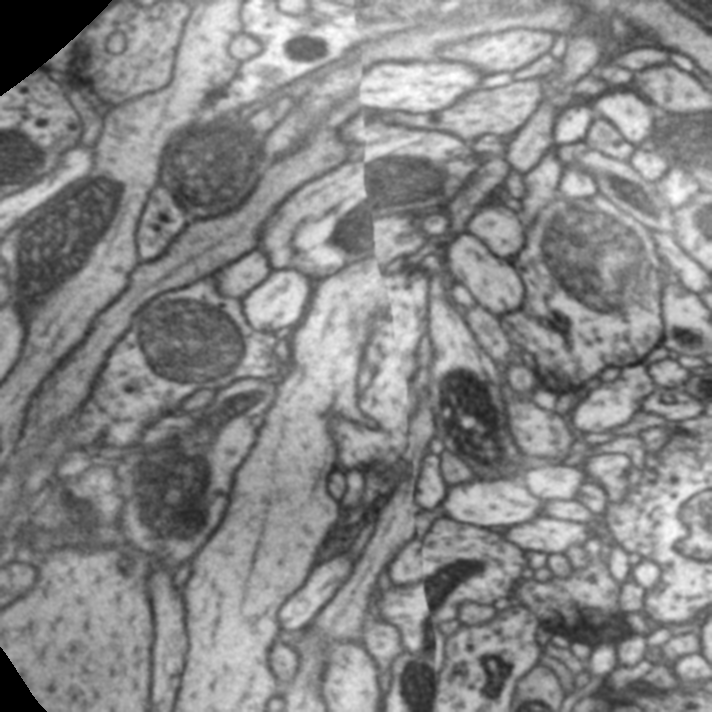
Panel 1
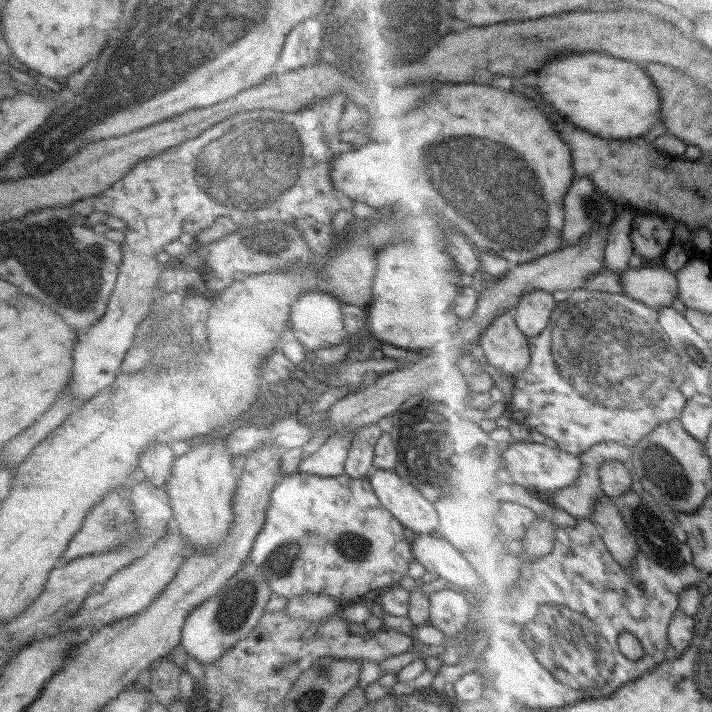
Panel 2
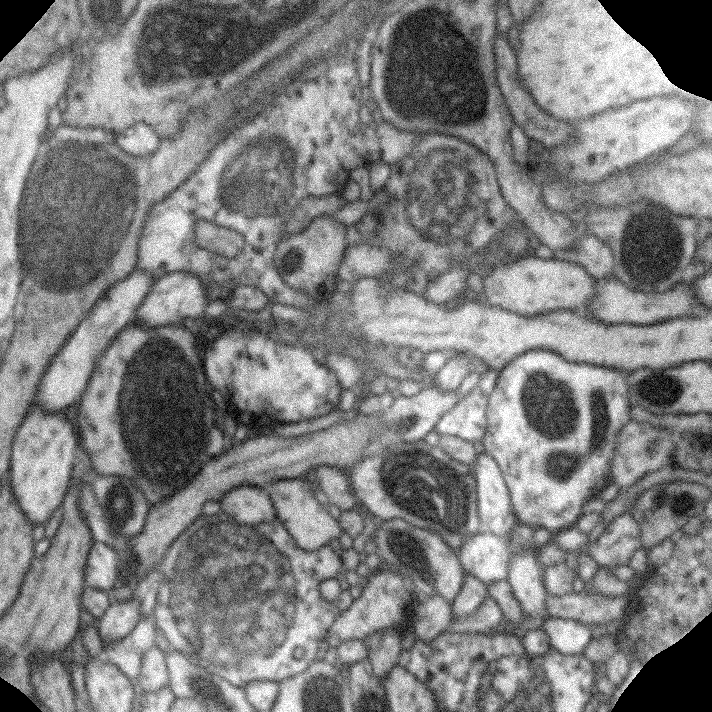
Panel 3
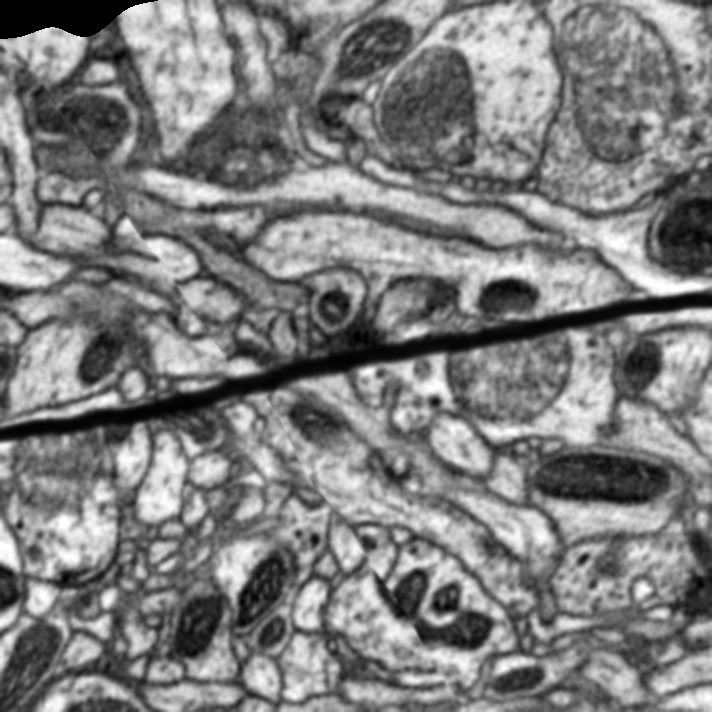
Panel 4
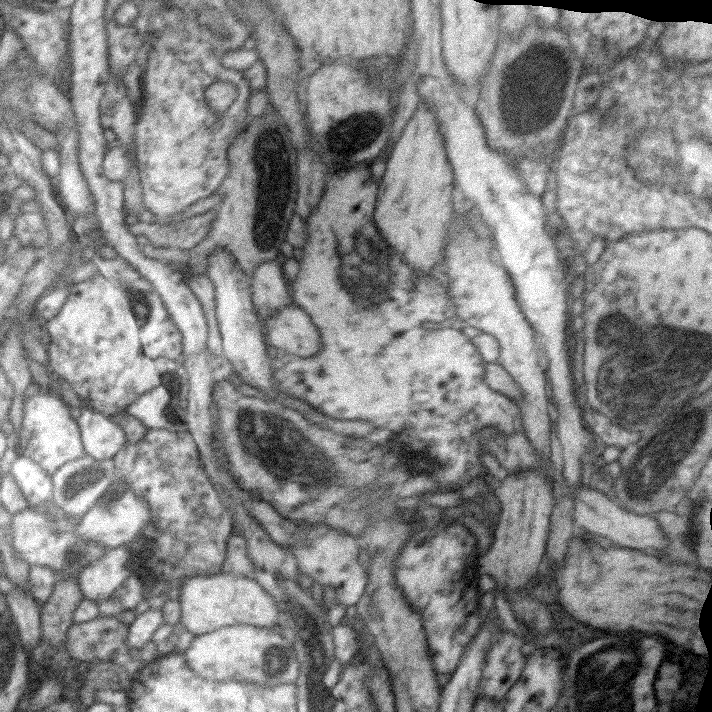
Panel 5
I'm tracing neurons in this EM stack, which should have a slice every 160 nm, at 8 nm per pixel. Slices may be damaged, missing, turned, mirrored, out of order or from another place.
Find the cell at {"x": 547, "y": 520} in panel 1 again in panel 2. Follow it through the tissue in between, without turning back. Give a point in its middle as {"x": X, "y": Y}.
{"x": 436, "y": 553}

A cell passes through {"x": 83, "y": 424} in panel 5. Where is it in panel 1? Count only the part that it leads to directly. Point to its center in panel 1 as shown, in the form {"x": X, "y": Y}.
{"x": 500, "y": 502}

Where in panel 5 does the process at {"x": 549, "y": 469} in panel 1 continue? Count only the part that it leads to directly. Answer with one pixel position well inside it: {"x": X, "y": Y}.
{"x": 36, "y": 486}

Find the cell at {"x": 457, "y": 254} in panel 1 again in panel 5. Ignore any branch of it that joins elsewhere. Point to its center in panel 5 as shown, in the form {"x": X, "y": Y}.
{"x": 206, "y": 603}

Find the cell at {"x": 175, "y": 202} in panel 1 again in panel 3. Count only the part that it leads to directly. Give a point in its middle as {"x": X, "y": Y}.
{"x": 139, "y": 141}

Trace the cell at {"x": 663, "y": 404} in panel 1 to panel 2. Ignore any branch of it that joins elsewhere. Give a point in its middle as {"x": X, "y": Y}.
{"x": 607, "y": 520}

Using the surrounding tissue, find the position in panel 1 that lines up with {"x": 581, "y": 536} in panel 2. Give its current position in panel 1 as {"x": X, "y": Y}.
{"x": 676, "y": 434}

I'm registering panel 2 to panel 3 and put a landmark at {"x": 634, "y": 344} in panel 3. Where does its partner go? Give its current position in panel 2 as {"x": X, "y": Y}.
{"x": 204, "y": 571}

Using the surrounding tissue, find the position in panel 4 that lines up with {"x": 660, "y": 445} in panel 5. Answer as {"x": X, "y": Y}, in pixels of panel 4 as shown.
{"x": 355, "y": 76}

